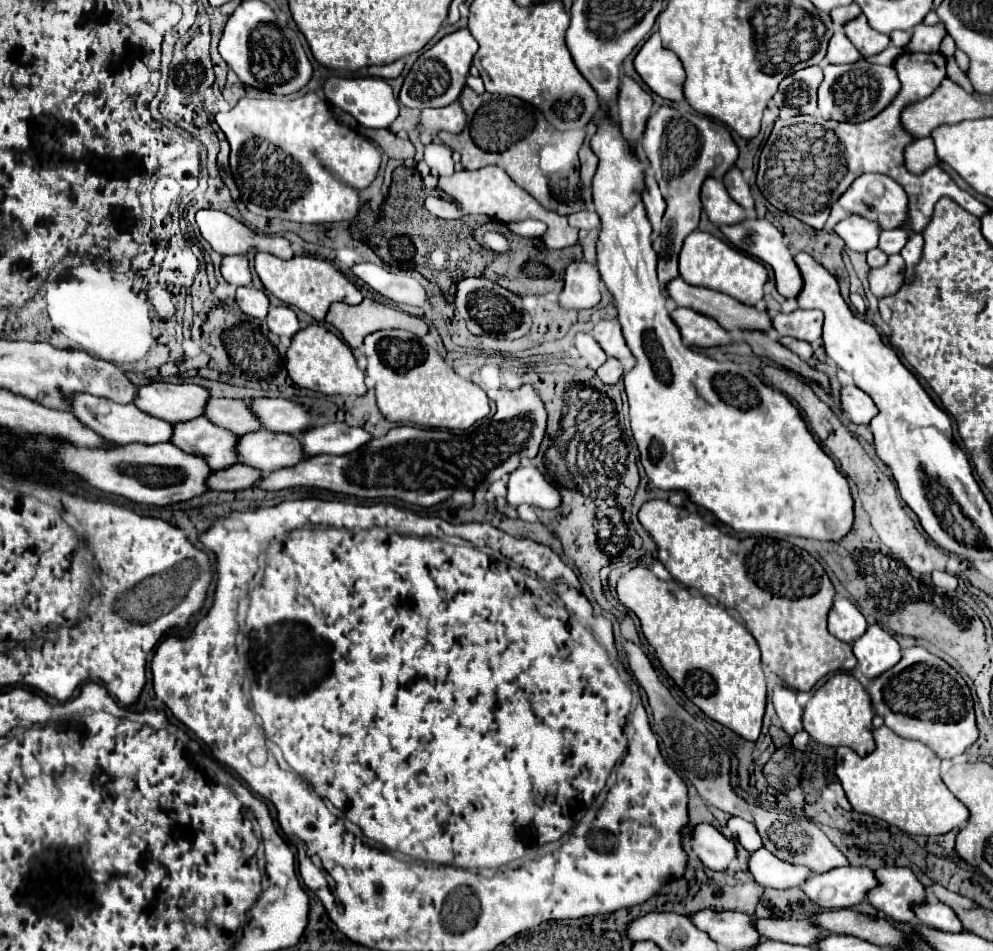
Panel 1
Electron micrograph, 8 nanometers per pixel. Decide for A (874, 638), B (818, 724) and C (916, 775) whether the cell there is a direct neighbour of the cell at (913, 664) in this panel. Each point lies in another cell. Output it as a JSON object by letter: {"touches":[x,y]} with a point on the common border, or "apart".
{"A":{"touches":[889,668]},"B":{"touches":[871,700]},"C":{"touches":[912,739]}}

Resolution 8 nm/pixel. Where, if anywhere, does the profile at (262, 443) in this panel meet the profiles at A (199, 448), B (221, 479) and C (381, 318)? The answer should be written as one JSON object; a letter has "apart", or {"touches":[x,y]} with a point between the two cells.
{"A":{"touches":[234,450]},"B":{"touches":[251,467]},"C":"apart"}

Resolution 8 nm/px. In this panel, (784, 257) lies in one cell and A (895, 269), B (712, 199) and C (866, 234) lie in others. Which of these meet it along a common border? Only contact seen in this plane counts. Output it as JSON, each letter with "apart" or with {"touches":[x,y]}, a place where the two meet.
{"A":"apart","B":{"touches":[734,223]},"C":"apart"}

